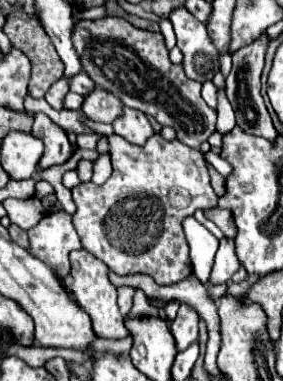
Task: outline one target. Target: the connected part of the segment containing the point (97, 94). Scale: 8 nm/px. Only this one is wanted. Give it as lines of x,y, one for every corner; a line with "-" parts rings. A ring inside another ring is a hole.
95,86
85,98
83,98
83,104
81,104
81,112
93,120
93,122
107,122
111,124
117,116
119,116
119,110
123,108
123,104
107,90

